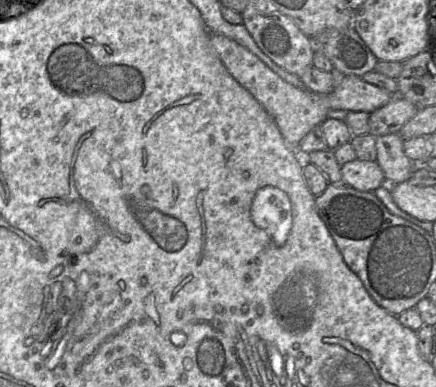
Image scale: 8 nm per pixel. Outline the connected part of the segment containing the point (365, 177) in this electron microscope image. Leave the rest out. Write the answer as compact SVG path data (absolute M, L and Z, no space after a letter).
M358 158L341 166L344 183L360 191L375 191L386 182L378 162Z

